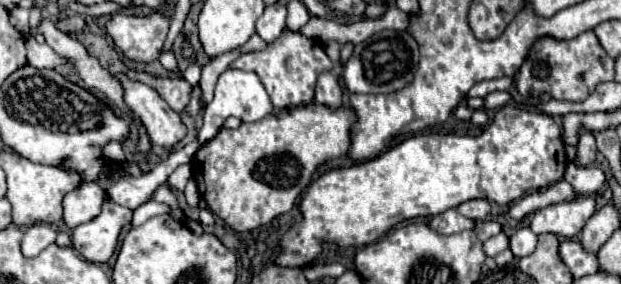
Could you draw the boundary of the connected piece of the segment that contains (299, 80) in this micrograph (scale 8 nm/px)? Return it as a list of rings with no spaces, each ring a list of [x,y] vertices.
[[[284,29],[282,35],[272,45],[268,45],[264,51],[240,53],[240,57],[230,63],[230,69],[254,71],[260,77],[264,89],[268,91],[272,105],[282,109],[282,107],[298,107],[298,105],[312,103],[316,79],[322,71],[332,69],[332,61],[326,55],[322,43],[310,37],[304,37],[302,33]]]

